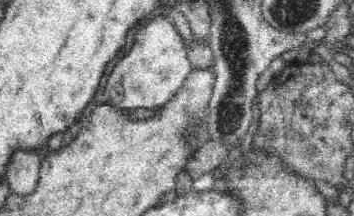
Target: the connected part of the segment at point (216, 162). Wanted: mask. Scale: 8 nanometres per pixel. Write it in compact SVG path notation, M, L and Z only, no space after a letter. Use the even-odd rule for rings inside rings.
M208 141L205 145L198 147L194 152L193 159L190 159L184 169L193 178L193 181L200 175L213 171L221 165L229 155L229 148L221 142Z

